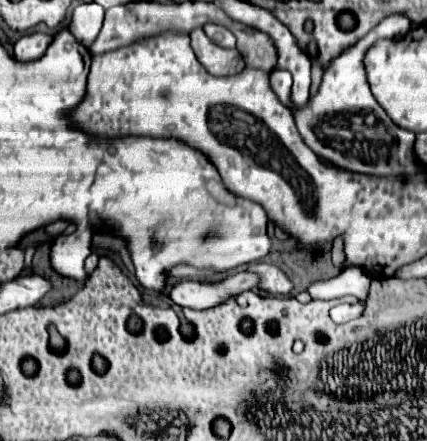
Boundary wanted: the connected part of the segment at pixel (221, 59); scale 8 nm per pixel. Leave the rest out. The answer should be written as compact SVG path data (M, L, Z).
M194 28L194 32L190 32L190 38L192 38L192 48L196 52L196 58L212 76L230 76L242 72L244 60L238 50L226 50L216 46L204 34L202 28Z

